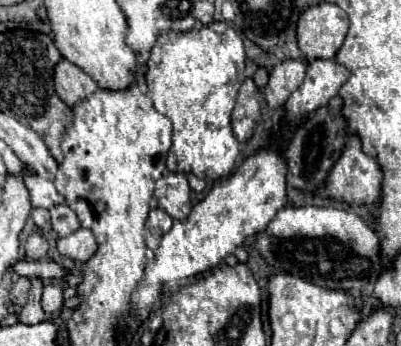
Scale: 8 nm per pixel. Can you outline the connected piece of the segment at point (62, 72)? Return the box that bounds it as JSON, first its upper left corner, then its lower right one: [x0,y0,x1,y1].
[54,60,98,108]

